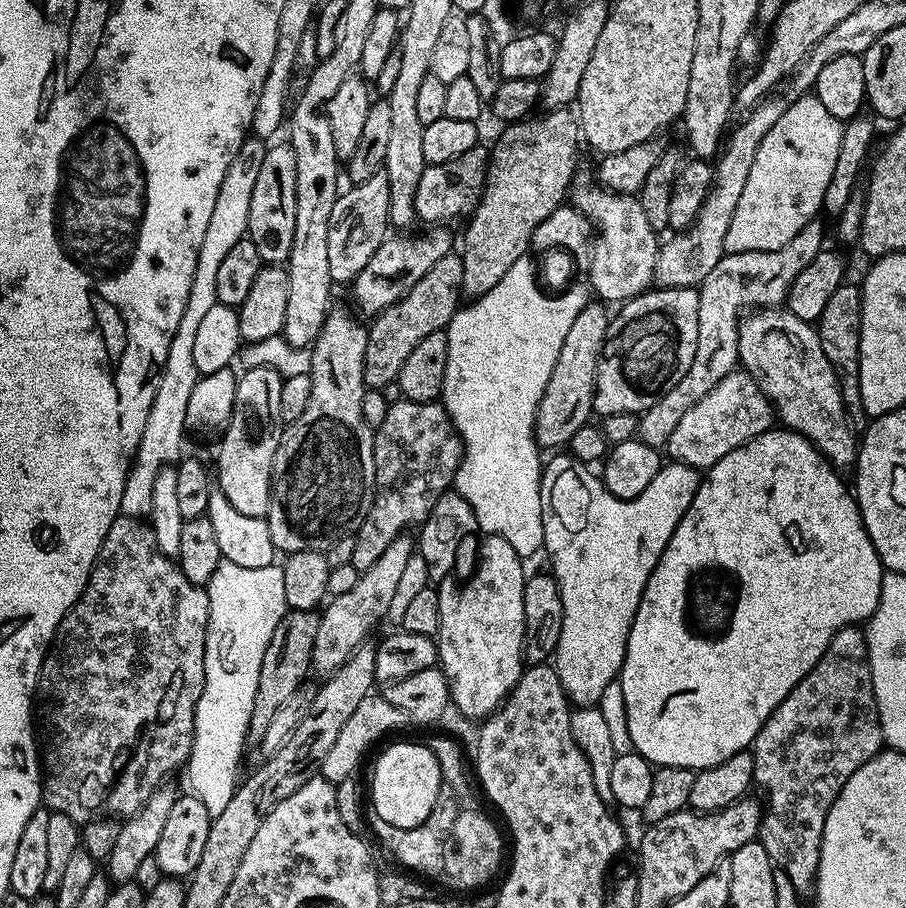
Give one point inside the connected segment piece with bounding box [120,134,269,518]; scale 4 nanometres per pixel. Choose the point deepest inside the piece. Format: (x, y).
(159, 447)

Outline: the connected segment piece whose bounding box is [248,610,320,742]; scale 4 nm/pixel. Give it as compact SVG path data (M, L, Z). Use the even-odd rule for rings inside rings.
M288 610L274 629L274 638L262 654L262 674L258 674L258 691L254 694L254 710L250 710L248 740L259 742L266 734L266 726L273 720L275 712L290 699L290 694L309 679L312 667L314 637L318 635L319 615L315 611Z

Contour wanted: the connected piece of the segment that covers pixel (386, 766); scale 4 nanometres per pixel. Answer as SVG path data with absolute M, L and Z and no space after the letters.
M427 743L392 744L376 760L376 769L372 772L372 792L370 788L370 803L385 822L390 822L395 828L420 827L430 818L435 802L442 793L442 781L438 758L428 748Z

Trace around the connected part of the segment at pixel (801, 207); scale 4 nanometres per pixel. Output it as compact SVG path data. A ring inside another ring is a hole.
M805 94L792 103L790 110L786 110L786 114L782 114L782 118L770 126L770 134L762 138L762 146L758 146L758 154L754 157L750 178L746 178L738 210L734 210L730 230L726 230L725 253L778 250L778 246L786 246L786 242L790 242L798 230L817 219L824 206L826 186L830 186L830 174L834 174L834 162L838 162L838 146L842 146L843 133L841 121L836 120L826 106L822 106L816 95Z

